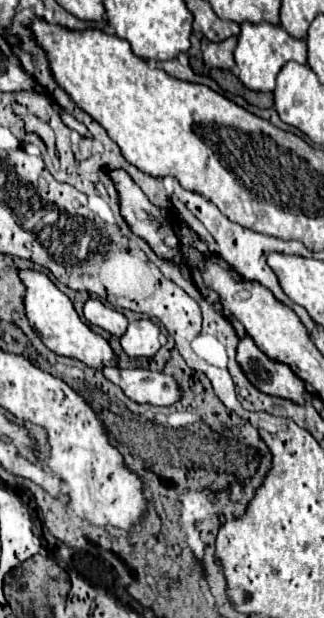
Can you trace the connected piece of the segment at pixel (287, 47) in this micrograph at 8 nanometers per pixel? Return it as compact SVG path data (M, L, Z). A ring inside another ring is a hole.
M244 22L240 24L240 30L242 32L234 50L234 60L238 66L238 78L246 88L256 92L272 92L276 76L286 62L294 60L298 64L306 64L306 42L292 38L286 34L286 30L282 30L282 26Z

